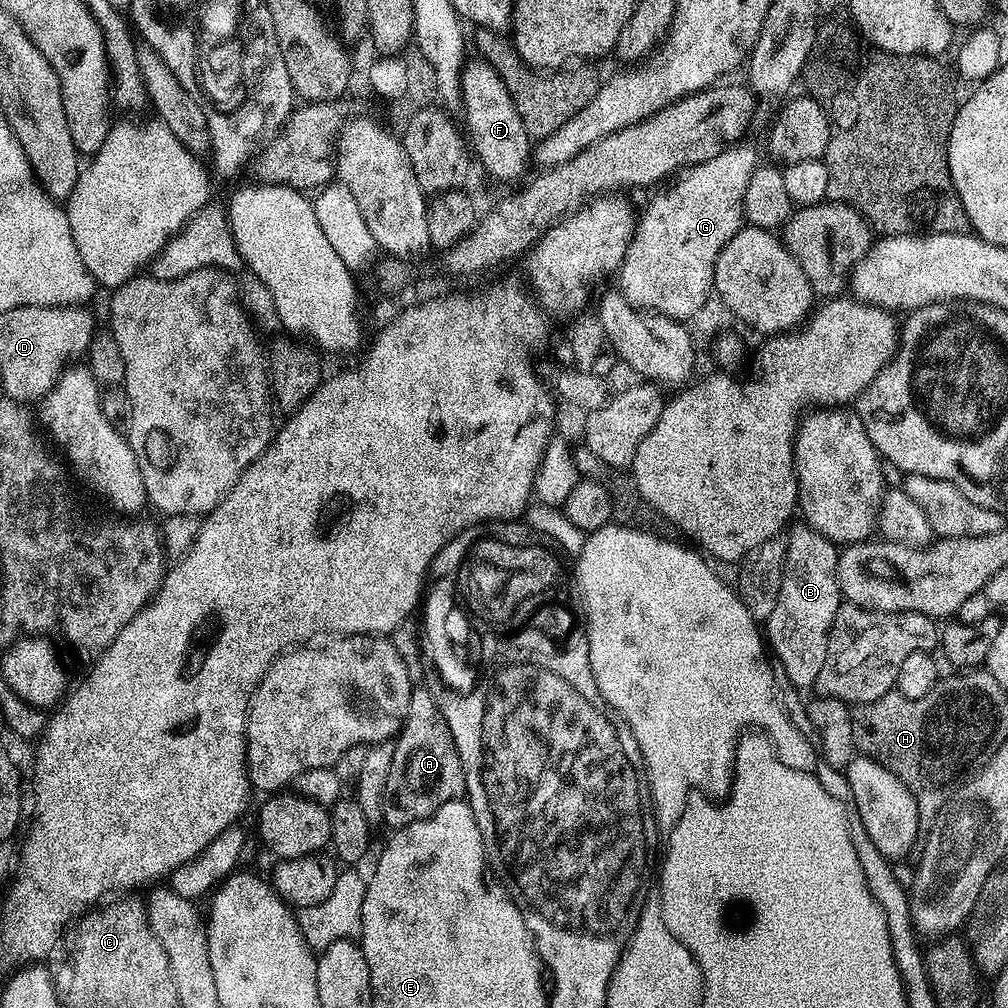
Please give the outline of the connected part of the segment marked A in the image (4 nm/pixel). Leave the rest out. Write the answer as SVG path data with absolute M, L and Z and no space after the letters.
M416 686L412 689L410 710L406 714L400 735L395 737L394 762L390 762L390 774L386 778L383 823L389 824L389 829L392 830L406 828L415 820L425 820L427 816L432 816L439 808L446 806L446 802L459 800L466 792L466 777L454 738L450 734L450 726L446 724L446 718L440 713L433 689L420 687L424 686Z

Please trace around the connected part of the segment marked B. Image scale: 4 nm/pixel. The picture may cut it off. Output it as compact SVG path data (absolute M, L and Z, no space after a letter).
M811 526L803 527L793 527L787 533L784 577L778 602L766 621L766 640L774 656L776 651L785 678L796 688L811 689L818 678L818 670L822 670L822 662L826 662L828 635L842 603L836 577L840 552L837 545L821 532Z

